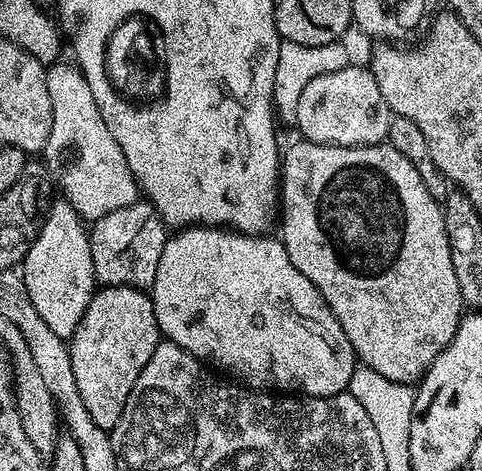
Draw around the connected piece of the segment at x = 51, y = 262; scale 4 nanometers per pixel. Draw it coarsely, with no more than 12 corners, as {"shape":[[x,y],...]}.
{"shape":[[52,201],[21,273],[71,339],[97,283],[88,227]]}

